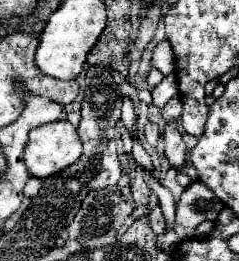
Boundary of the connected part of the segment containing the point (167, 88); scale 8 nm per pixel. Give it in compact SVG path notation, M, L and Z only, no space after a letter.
M168 74L168 76L164 76L164 80L158 86L154 86L154 90L152 90L152 104L158 106L158 108L162 108L176 94L178 94L176 76Z

